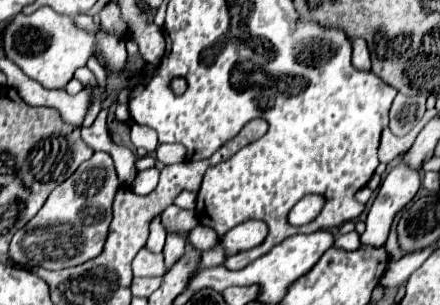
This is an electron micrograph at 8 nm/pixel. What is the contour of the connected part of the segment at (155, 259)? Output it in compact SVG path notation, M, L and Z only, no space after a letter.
M141 249L139 255L133 259L133 275L135 277L159 277L165 273L163 267L163 255L161 253L149 253L147 249Z

